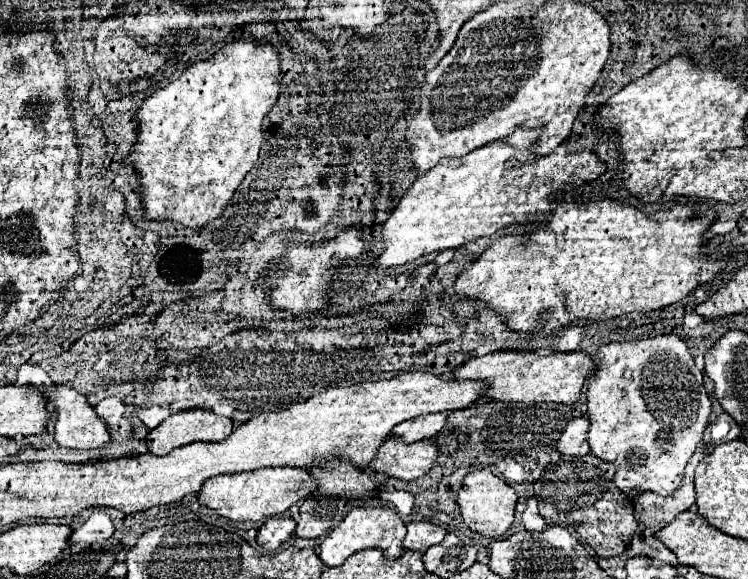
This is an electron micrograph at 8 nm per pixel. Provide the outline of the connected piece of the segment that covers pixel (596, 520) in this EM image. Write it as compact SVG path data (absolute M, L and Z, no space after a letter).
M558 454L560 460L554 464L556 474L540 474L540 478L534 482L534 496L540 502L540 514L544 518L552 518L556 524L574 528L578 536L592 548L596 548L596 556L601 558L614 558L622 554L634 536L634 530L638 528L634 516L632 516L632 502L630 498L620 492L614 484L614 472L616 466L608 464L604 460L596 458L594 470L582 470L582 478L578 478L578 470L574 466L574 458Z

